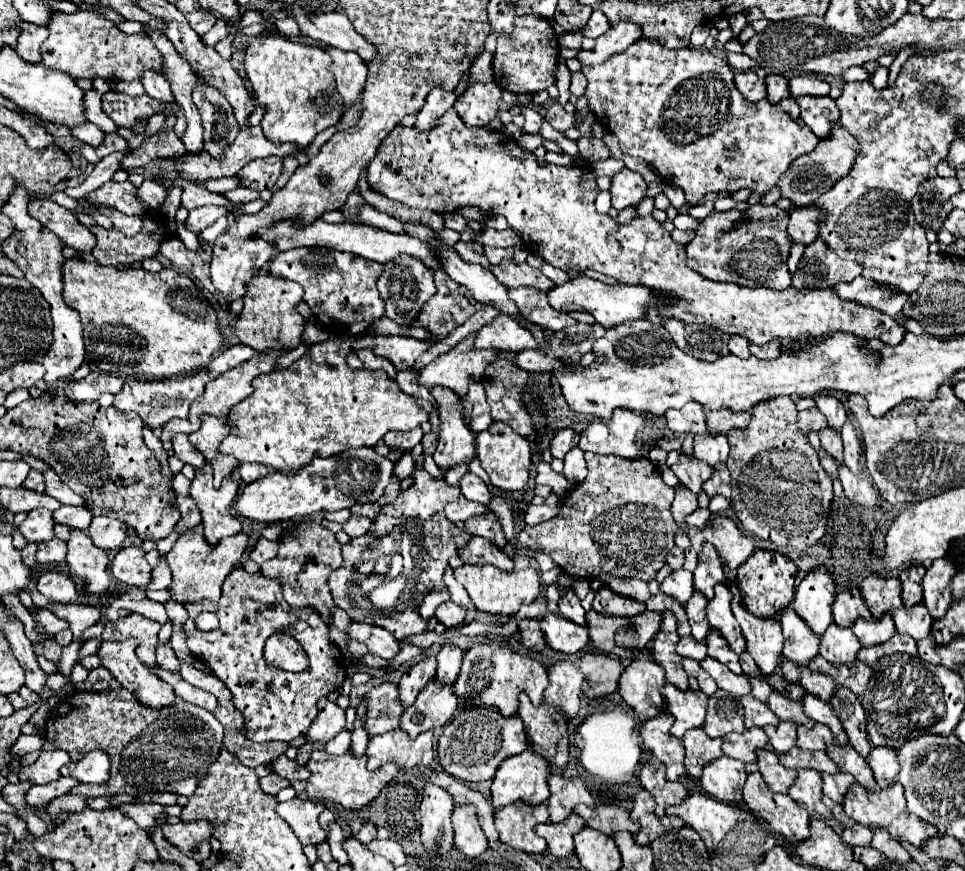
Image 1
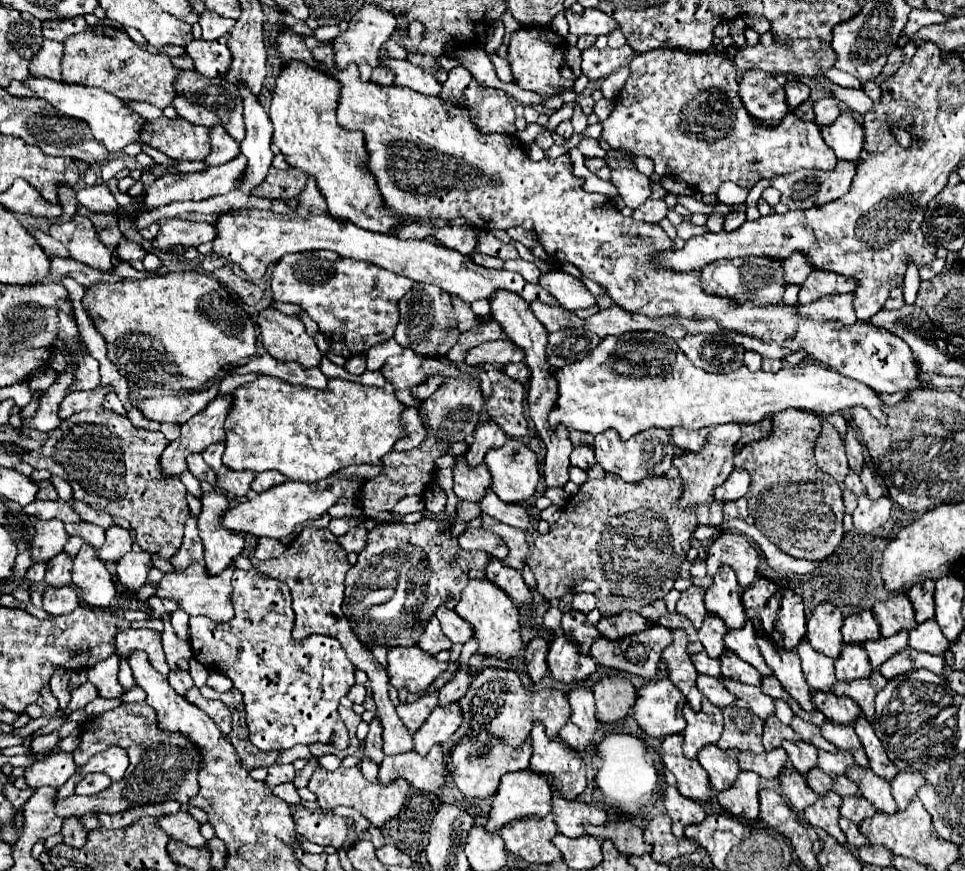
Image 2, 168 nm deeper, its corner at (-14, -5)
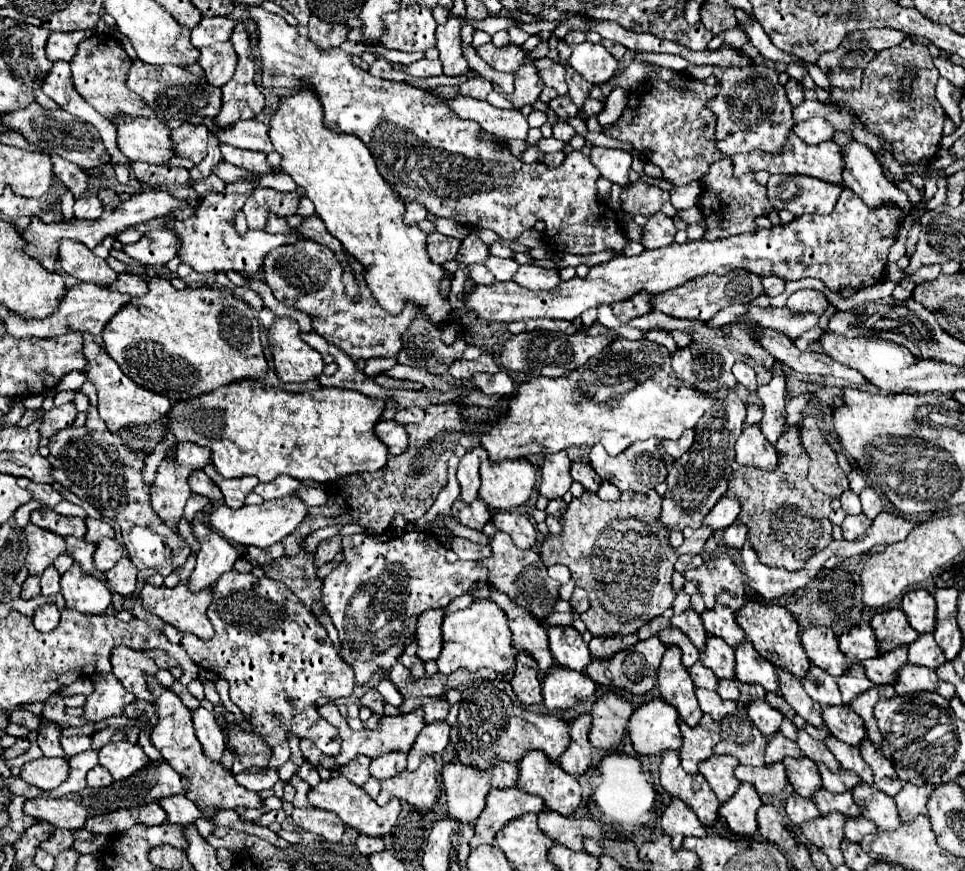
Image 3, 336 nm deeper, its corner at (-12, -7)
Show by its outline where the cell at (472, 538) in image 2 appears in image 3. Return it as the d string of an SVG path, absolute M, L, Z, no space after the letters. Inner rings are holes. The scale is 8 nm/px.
M455 538L451 548L459 556L459 560L485 560L491 556L491 548L483 544L475 544L467 538Z

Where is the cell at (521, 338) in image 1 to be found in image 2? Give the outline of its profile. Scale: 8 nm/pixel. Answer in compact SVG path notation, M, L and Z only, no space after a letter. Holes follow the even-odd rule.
M495 340L495 342L485 342L465 356L467 366L481 366L481 364L511 364L511 362L523 362L523 350L519 350L513 342L509 340Z

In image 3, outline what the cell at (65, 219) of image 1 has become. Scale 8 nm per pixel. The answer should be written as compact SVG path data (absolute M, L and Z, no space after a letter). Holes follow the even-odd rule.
M61 240L59 262L67 274L81 282L109 286L117 280L117 272L103 258L95 256L93 250L85 248L85 244L77 244L75 240Z

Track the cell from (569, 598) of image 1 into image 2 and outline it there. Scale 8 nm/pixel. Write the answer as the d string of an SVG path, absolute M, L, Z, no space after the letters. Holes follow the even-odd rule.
M569 610L563 614L563 620L561 620L561 632L579 644L579 652L581 654L589 654L589 648L591 644L599 638L599 632L595 630L595 626L591 626L587 620L585 620L585 614L581 612L575 612L575 610Z

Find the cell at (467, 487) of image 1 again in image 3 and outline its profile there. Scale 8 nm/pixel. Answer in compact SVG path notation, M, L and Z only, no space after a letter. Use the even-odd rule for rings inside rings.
M497 512L491 516L491 522L499 530L505 530L519 548L531 548L537 542L537 530L525 514Z

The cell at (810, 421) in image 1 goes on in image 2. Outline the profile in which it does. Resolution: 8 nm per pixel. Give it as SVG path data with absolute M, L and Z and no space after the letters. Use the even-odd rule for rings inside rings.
M821 422L821 424L823 424L823 428L821 428L821 434L815 444L817 466L825 474L829 474L835 482L841 484L849 472L847 458L845 458L845 446L829 422Z

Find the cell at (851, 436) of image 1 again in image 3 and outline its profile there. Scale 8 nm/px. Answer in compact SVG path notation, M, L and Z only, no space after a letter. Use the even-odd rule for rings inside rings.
M865 488L861 494L861 504L863 504L863 512L867 514L867 518L875 518L883 508L883 502L881 502L881 496L873 490L873 488Z

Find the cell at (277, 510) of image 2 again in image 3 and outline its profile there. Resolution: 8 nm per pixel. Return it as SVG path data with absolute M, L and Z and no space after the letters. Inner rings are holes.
M295 494L277 498L271 502L263 502L259 506L243 506L239 510L233 510L223 504L209 516L209 524L213 530L217 530L229 542L239 542L243 546L267 548L271 544L281 542L287 534L291 534L297 528L297 524L301 524L301 520L307 516L307 508L309 506Z

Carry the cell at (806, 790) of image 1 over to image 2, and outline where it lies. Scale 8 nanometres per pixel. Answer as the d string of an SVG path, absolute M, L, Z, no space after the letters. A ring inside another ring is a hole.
M827 794L827 798L819 798L815 806L809 806L803 812L803 818L807 824L825 830L839 844L845 844L845 834L839 828L839 818L841 818L839 806L841 806L841 798L837 794Z

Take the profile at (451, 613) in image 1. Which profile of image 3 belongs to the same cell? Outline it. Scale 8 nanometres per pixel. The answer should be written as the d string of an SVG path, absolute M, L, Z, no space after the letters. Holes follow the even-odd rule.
M429 610L423 612L417 620L417 640L419 650L417 656L421 660L435 660L441 652L441 624L443 624L443 610Z

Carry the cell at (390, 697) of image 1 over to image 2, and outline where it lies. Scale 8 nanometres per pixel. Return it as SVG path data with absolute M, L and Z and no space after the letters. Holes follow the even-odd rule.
M375 718L371 724L371 730L369 730L369 734L367 734L367 738L365 738L365 750L363 750L363 754L361 754L361 760L359 760L359 764L363 762L363 760L371 760L371 762L375 762L375 764L381 764L381 760L383 760L383 740L379 738L379 734L383 732L383 730L379 730L379 720Z

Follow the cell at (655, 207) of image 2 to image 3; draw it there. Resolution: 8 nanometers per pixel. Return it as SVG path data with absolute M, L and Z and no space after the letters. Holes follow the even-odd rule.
M635 182L627 192L621 194L623 210L643 216L653 216L653 212L659 212L667 200L669 200L669 192L663 192L645 182Z

